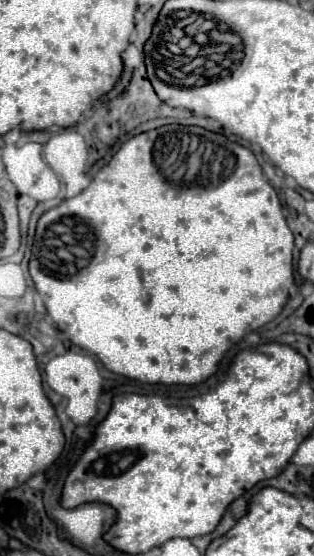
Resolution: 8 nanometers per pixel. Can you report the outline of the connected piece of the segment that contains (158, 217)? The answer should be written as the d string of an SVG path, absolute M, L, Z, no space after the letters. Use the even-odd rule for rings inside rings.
M167 125L167 127L159 127L155 131L147 131L141 135L131 137L129 141L125 141L121 145L121 149L113 155L113 159L95 175L95 179L91 181L91 185L79 193L77 197L65 199L59 207L49 209L37 223L37 233L35 233L35 243L33 243L33 259L29 263L29 273L31 279L35 283L37 293L41 295L49 317L59 325L59 329L71 339L71 343L75 343L77 347L93 353L99 357L99 361L113 373L117 375L125 375L129 379L137 379L141 383L163 383L163 385L199 385L203 381L207 381L217 369L219 363L223 359L223 355L235 345L239 343L247 333L257 331L259 327L263 327L265 323L273 321L281 309L285 307L287 299L289 299L289 287L295 283L293 277L293 233L283 217L283 207L281 201L277 197L277 191L267 183L267 179L263 177L261 165L257 163L255 155L251 149L239 145L239 143L231 143L229 139L223 139L223 135L211 135L213 139L209 139L209 135L205 135L205 153L209 151L213 157L217 157L217 151L227 151L223 165L213 167L219 169L209 177L209 183L203 187L189 187L189 189L179 189L173 187L177 183L171 183L171 167L177 165L179 153L181 153L181 137L185 137L185 127L181 125ZM155 155L165 155L165 179L161 173L161 167L155 165ZM63 217L77 217L83 223L87 223L93 233L97 235L97 251L95 257L91 259L91 263L87 267L79 267L79 257L69 255L69 259L59 259L53 251L53 247L47 249L47 241L43 241L47 229L51 225L55 225L57 221L61 221Z

